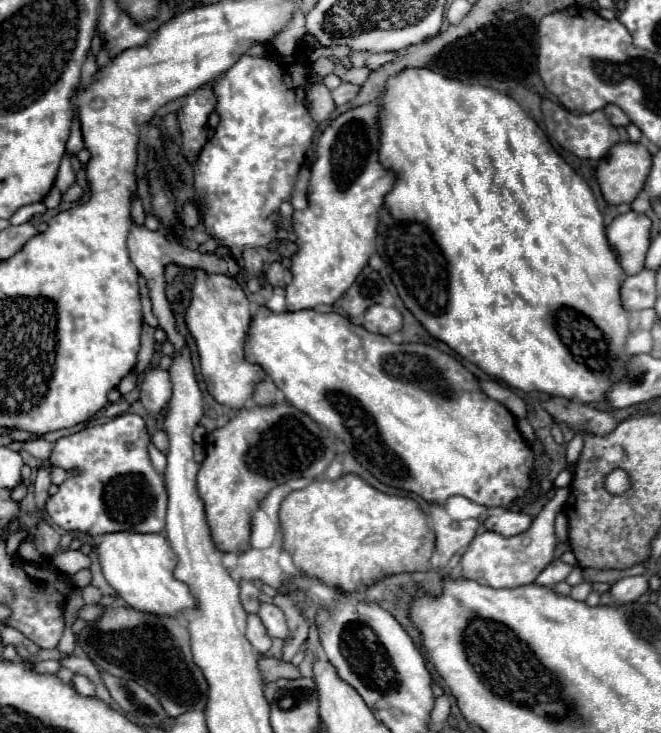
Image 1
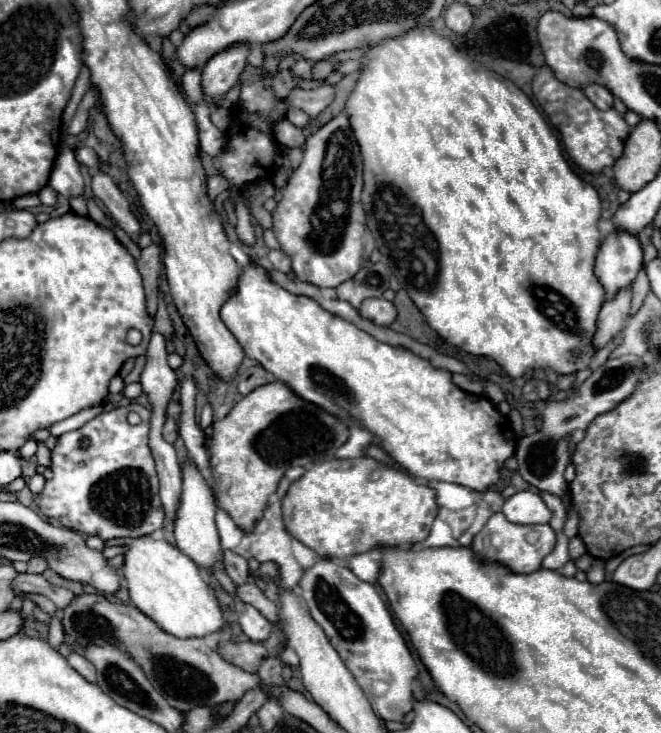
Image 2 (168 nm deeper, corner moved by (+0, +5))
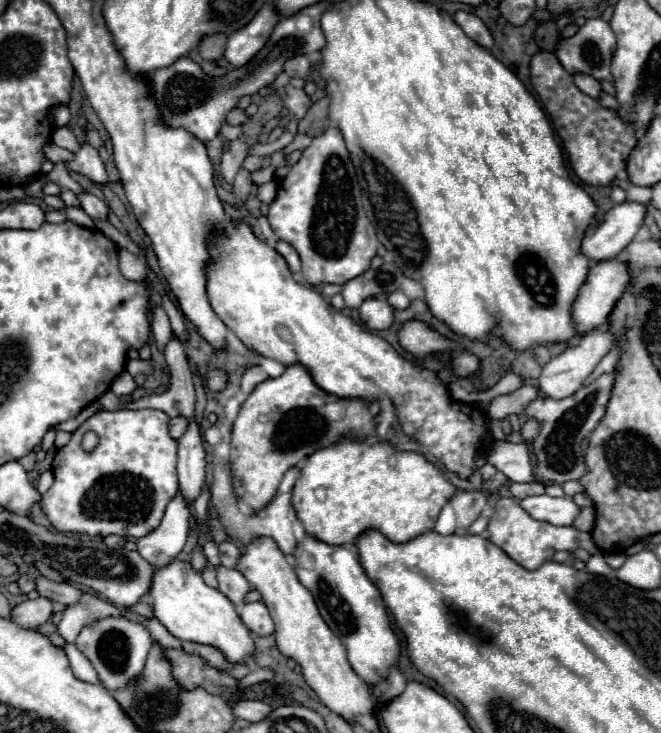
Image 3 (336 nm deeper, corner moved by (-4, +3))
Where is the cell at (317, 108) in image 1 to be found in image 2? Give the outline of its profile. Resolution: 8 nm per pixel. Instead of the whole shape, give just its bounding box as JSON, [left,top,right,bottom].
[290,59,312,79]

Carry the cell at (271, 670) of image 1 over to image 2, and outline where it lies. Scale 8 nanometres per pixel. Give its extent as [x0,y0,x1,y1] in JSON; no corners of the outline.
[216,639,268,673]

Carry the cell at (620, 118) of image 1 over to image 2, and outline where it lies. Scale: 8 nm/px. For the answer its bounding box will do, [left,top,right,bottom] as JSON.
[582,83,612,109]

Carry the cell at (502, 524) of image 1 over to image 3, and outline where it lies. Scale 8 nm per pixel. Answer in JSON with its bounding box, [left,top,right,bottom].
[520,497,580,525]

